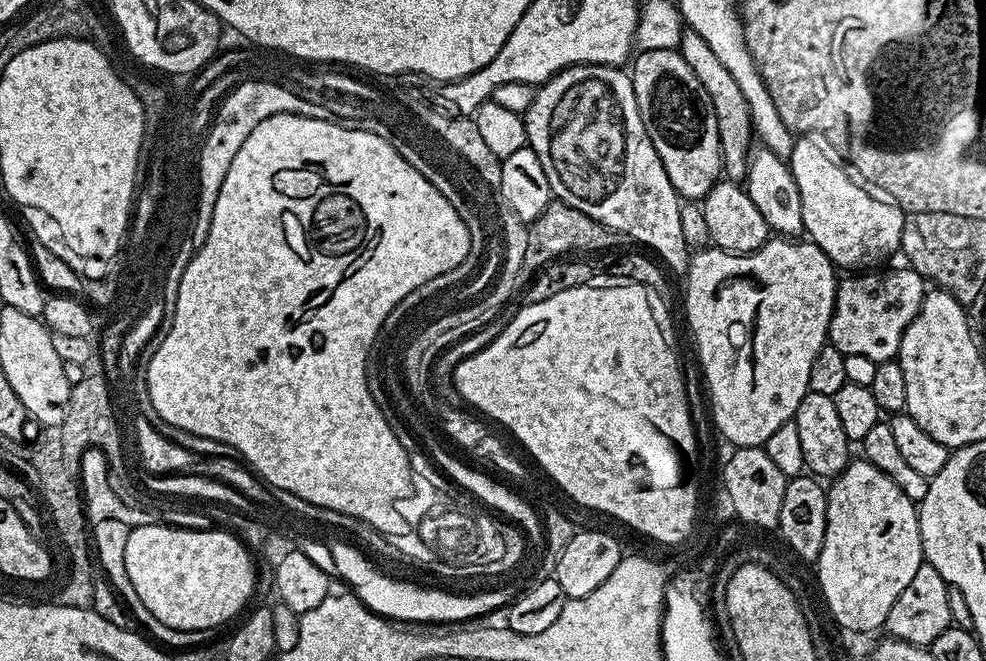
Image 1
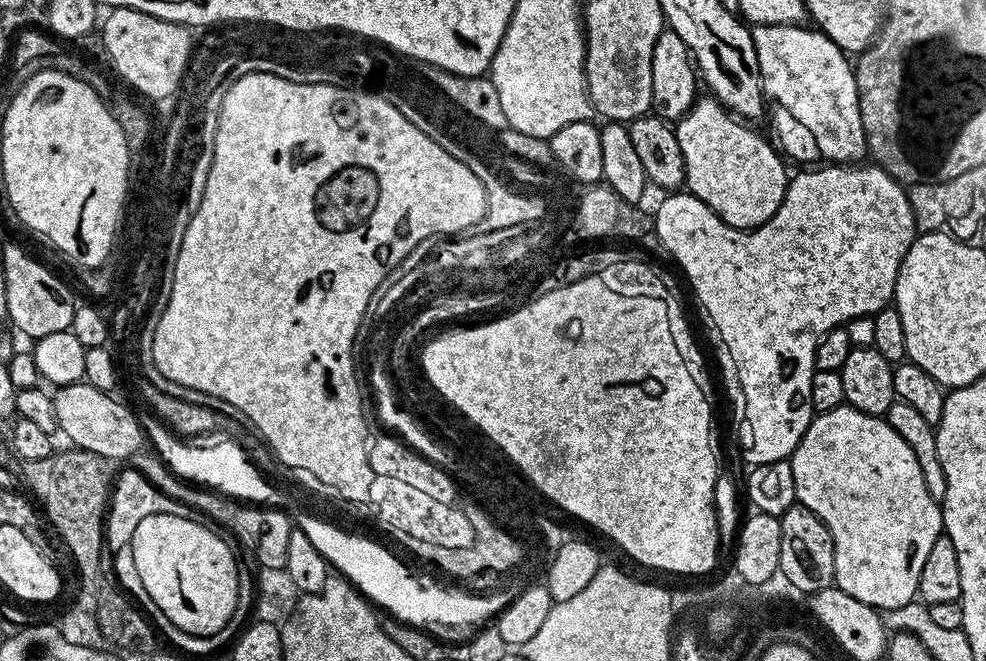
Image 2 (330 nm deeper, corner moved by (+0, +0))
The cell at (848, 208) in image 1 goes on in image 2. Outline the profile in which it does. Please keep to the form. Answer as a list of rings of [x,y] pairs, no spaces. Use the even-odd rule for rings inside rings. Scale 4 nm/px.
[[[758,24],[752,28],[755,54],[758,58],[760,80],[766,80],[768,92],[784,100],[816,139],[821,157],[829,163],[857,164],[868,154],[865,127],[862,126],[860,99],[857,92],[855,69],[847,53],[819,29],[797,24]]]

